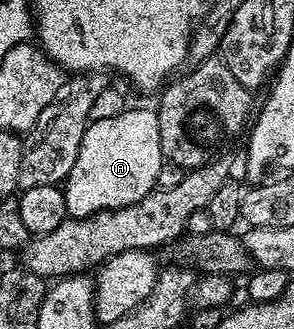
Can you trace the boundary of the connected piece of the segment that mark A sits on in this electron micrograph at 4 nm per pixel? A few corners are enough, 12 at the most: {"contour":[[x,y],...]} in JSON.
{"contour":[[159,114],[91,120],[68,217],[141,202],[164,163]]}

